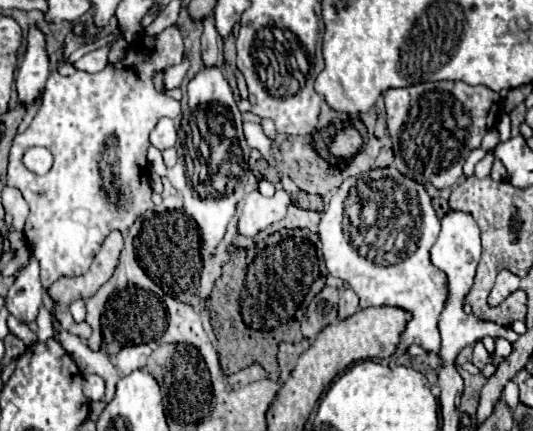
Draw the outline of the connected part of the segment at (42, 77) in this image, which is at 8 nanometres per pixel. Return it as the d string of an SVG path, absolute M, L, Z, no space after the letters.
M30 28L28 50L24 54L22 64L18 66L18 78L16 78L18 102L30 108L34 100L42 98L48 76L50 76L50 62L44 48L44 34L38 28Z

